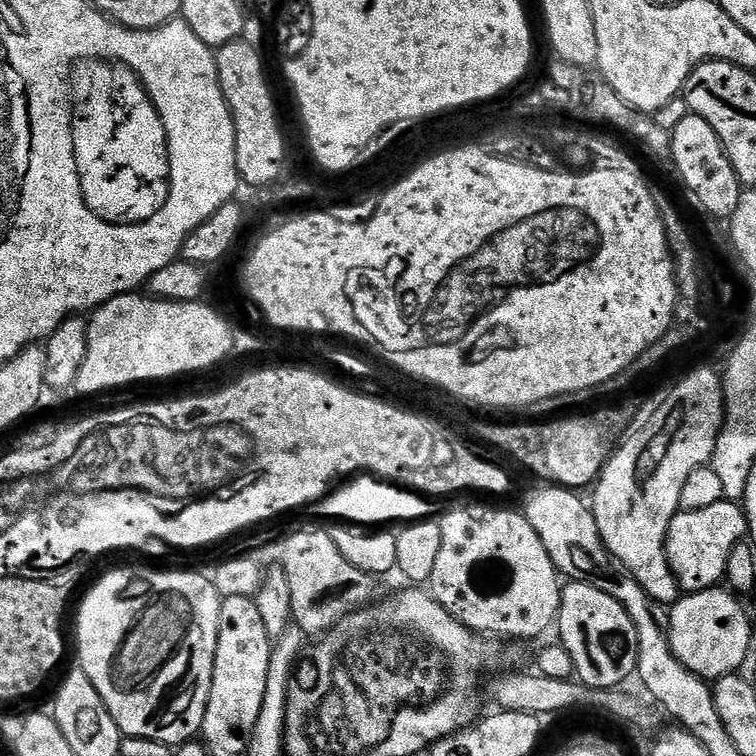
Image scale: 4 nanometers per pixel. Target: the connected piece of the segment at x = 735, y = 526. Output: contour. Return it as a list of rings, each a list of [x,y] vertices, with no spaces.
[[[719,500],[714,506],[705,506],[703,510],[679,511],[676,517],[670,522],[664,550],[668,565],[676,580],[680,584],[681,593],[693,593],[706,591],[708,588],[715,588],[725,579],[727,560],[736,544],[741,543],[748,534],[748,519],[744,517],[743,507],[731,500]]]

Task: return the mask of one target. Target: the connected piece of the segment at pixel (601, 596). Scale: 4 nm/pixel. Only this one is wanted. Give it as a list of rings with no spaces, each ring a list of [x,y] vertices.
[[[573,580],[563,585],[560,594],[560,615],[558,629],[560,628],[559,643],[574,658],[575,675],[581,684],[590,688],[615,689],[627,675],[636,671],[638,658],[638,630],[630,618],[630,614],[618,602],[618,598],[610,598],[606,590],[598,590],[598,586],[590,586],[586,582]]]

